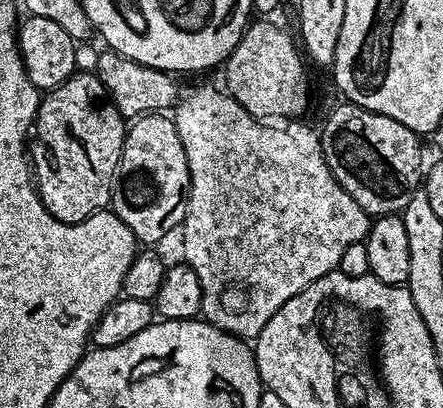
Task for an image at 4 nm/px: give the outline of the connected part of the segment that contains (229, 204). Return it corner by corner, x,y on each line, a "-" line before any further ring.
195,89
191,94
184,96
182,100
174,106
173,120
177,131
181,135
181,141
185,147
185,157
189,163
191,172
191,190
187,200
187,210
185,219
181,226
183,233
183,257
182,260
193,271
197,271
197,279
201,279
201,295
203,296
202,316
210,325
216,325
218,329
223,329
227,333
240,339
254,339
259,336
259,332
273,319
273,315
293,295
305,291
309,283
324,277
326,273
334,273
339,268
341,255
345,255
348,247
353,247
353,243
358,241
366,242
368,233
372,227
372,218
362,207
357,204
337,183
337,179
329,171
325,163
323,154
323,142
320,134
315,133
303,123
291,123
288,129
278,129
278,124
268,123
266,120
249,115
241,103
237,103
231,98
230,93
215,89

